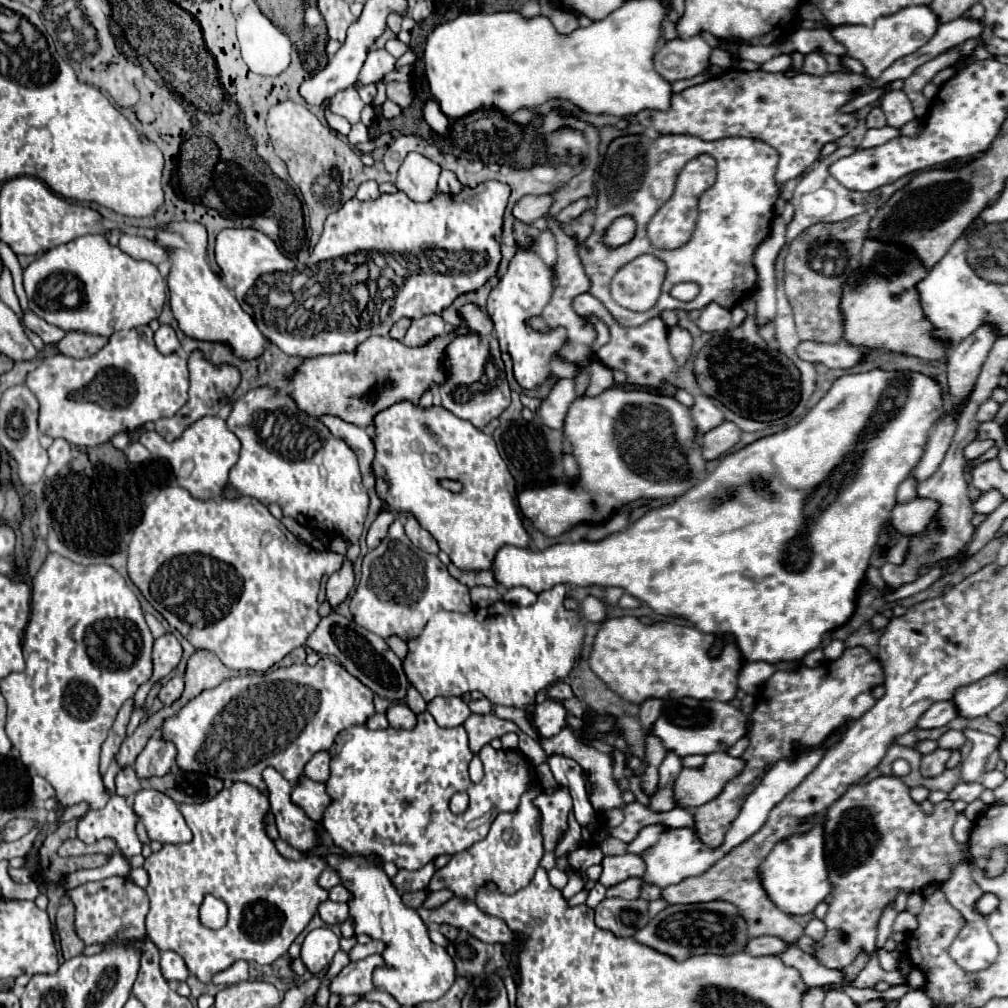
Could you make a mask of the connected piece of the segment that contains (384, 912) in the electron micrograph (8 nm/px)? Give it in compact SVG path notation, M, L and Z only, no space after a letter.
M326 855L326 861L328 867L340 873L342 883L354 893L352 901L348 901L350 917L354 917L356 921L354 931L358 935L366 933L372 939L386 941L386 949L382 953L386 967L374 971L374 985L388 991L400 1005L418 1005L424 1001L440 999L454 985L456 965L444 947L430 941L428 929L418 913L404 907L382 865L374 859L364 859L356 855L352 859Z

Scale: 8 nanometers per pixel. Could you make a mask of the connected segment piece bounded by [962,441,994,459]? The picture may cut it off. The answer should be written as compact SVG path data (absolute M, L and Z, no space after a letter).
M974 441L970 445L966 445L966 451L962 451L966 455L966 459L974 459L978 455L982 455L986 449L990 449L994 443L992 441Z

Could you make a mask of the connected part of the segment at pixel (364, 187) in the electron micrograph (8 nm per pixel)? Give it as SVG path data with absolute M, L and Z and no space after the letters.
M364 181L360 187L358 187L358 193L356 193L356 197L358 199L376 199L380 195L380 191L378 191L378 183L376 181Z

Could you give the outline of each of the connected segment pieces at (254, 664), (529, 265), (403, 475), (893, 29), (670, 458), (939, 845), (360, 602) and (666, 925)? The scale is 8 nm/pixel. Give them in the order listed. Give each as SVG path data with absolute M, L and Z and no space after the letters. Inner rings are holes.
M174 483L160 489L158 497L144 509L142 521L132 533L130 551L128 551L128 575L130 575L132 583L140 589L140 593L146 597L146 601L170 623L170 627L178 629L182 633L182 637L186 637L194 647L208 649L208 651L216 653L224 665L228 665L230 669L240 669L240 671L242 669L268 671L274 663L282 661L282 657L288 655L292 649L304 645L306 637L314 631L314 627L320 621L318 601L316 601L316 595L320 589L320 579L322 579L322 575L332 575L334 571L338 571L338 567L342 567L342 563L344 563L344 555L340 555L340 553L334 553L330 549L314 551L312 547L304 545L274 515L270 515L266 505L262 505L260 501L256 501L252 497L198 501L198 499L192 499L186 489L182 489Z
M518 251L512 257L506 275L488 295L488 315L494 323L500 349L510 353L514 363L514 377L524 389L534 389L544 383L544 379L548 377L550 355L554 355L566 340L567 332L564 328L554 328L547 333L534 333L524 325L524 319L540 315L544 305L550 301L550 279L552 271L534 251Z
M402 401L386 411L376 415L376 459L374 459L374 475L376 475L376 491L388 503L392 511L402 515L414 513L420 525L434 535L440 549L450 557L450 561L462 571L490 571L494 567L494 555L498 547L514 545L530 549L528 533L522 525L520 511L516 505L516 483L502 461L492 435L478 431L472 423L466 423L446 411L444 407L420 409L414 403ZM438 477L462 477L464 489L454 495L448 489L438 485Z
M918 5L918 7L908 7L902 9L894 15L886 15L880 17L874 27L862 27L862 25L844 25L844 27L834 27L832 35L846 45L848 55L862 61L864 69L864 77L866 79L878 79L878 75L882 75L882 71L886 71L886 67L890 67L892 63L896 63L898 59L918 51L928 39L930 35L934 35L934 31L938 29L938 15L934 15L934 11L930 11L928 5Z
M608 389L596 397L582 397L570 405L564 423L564 437L572 443L572 455L580 465L580 479L574 485L548 485L524 489L518 495L518 505L536 529L556 537L580 523L602 523L614 509L636 499L674 499L694 485L696 475L702 477L704 457L690 431L690 411L674 397L648 393L644 389Z
M878 777L870 783L860 783L860 785L854 785L850 787L850 791L846 795L842 795L842 799L838 799L826 813L824 817L824 855L826 855L826 869L828 869L828 879L830 879L830 885L832 885L832 903L830 903L830 909L828 909L828 915L824 917L824 923L826 923L826 935L818 941L816 945L816 953L814 957L828 969L844 969L848 967L858 953L866 951L866 953L874 953L876 949L876 925L878 925L878 919L880 919L880 913L882 909L894 901L896 897L896 891L898 889L906 889L906 891L912 891L912 889L922 889L928 881L946 881L950 877L950 869L966 855L970 859L970 853L968 853L968 843L956 843L950 835L952 831L952 825L956 821L956 811L952 807L952 801L942 801L942 803L936 803L934 805L934 813L932 815L924 815L920 805L916 805L912 799L910 799L910 793L908 793L908 787L904 785L902 779L898 777Z
M398 517L390 525L386 539L364 555L362 577L350 601L350 613L360 627L384 639L396 635L402 641L410 641L424 631L430 617L440 609L456 613L470 611L470 591L448 573L446 565L436 555L430 555L410 543Z
M706 901L706 903L690 903L690 905L668 905L646 927L642 927L634 935L634 939L682 961L692 955L704 955L704 953L734 955L746 949L750 935L746 931L746 919L738 915L738 907L734 907L734 903Z

